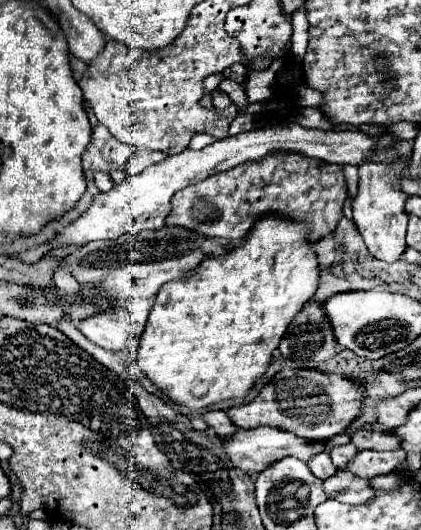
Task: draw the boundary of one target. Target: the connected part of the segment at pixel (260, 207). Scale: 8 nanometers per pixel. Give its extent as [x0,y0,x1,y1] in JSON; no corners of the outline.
[166,151,347,241]

